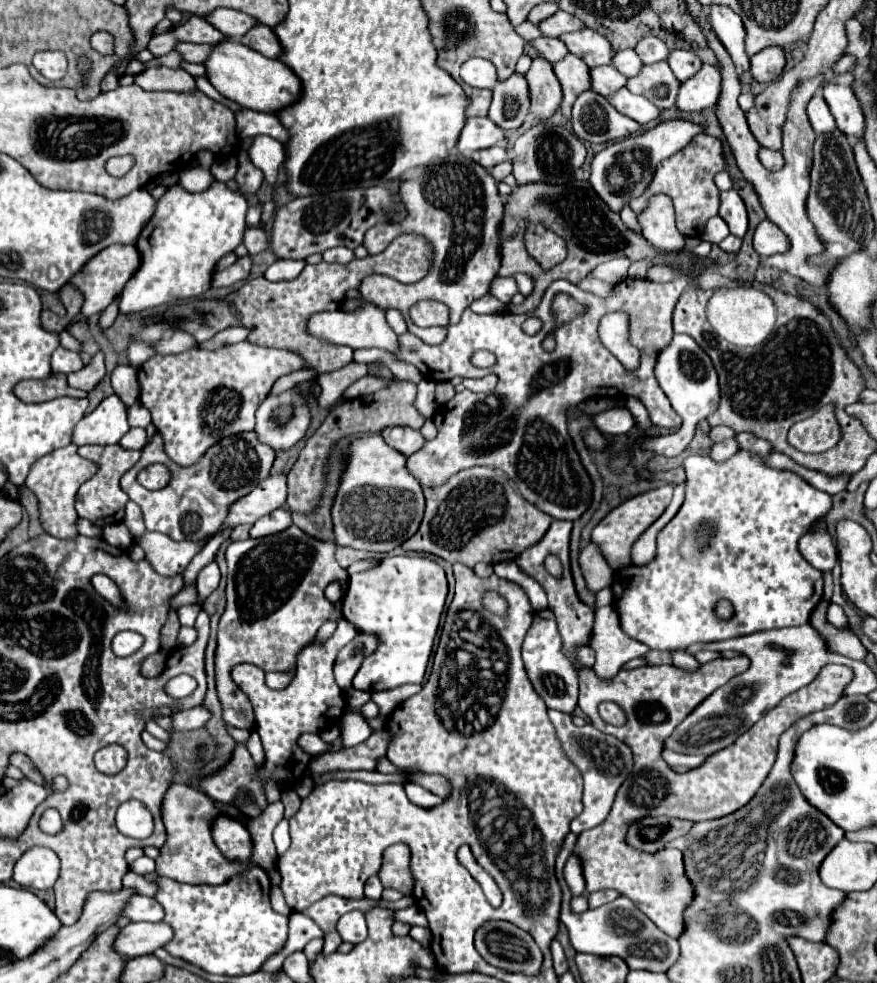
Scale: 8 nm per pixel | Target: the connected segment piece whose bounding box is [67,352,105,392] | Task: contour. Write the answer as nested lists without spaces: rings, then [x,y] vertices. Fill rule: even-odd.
[[[97,352],[93,356],[91,364],[87,364],[83,370],[73,372],[73,374],[67,374],[67,386],[79,388],[79,390],[85,390],[85,392],[93,390],[95,384],[105,376],[103,360],[105,360],[105,354],[103,352]]]

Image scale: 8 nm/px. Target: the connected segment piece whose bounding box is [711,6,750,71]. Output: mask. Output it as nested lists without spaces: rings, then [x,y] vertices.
[[[711,6],[711,26],[713,26],[713,32],[719,38],[719,42],[731,54],[735,66],[741,66],[743,71],[748,71],[750,69],[750,58],[745,51],[745,36],[747,36],[747,32],[743,28],[741,18],[727,6]]]

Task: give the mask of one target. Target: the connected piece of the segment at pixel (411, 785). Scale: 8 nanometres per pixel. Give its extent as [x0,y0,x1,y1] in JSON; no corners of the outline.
[405,782,443,808]

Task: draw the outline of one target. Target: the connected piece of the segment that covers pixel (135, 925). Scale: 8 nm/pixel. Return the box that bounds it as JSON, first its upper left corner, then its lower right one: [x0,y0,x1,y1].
[119,922,173,958]

